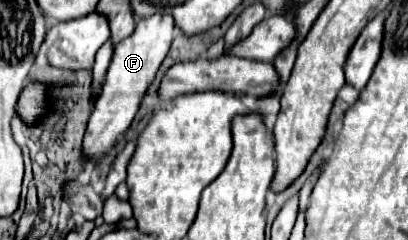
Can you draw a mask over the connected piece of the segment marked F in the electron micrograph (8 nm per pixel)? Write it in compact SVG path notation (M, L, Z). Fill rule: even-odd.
M151 16L147 20L137 20L135 32L127 36L127 40L121 40L115 46L101 96L95 102L95 108L83 138L83 152L91 162L95 162L99 156L111 150L117 142L117 136L127 132L127 128L131 126L131 120L139 108L143 92L147 90L159 64L169 52L173 30L175 30L175 20L171 20L171 16Z

